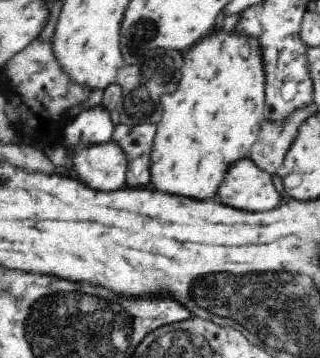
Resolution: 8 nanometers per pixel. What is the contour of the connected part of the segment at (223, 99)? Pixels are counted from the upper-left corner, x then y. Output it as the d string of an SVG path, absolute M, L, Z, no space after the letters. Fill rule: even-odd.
M219 25L211 30L205 38L195 42L191 49L183 53L183 69L178 87L173 93L158 95L163 106L162 119L156 127L152 146L150 187L181 193L187 197L205 197L213 195L213 189L225 175L229 161L249 158L251 145L259 135L259 121L263 119L265 105L265 62L261 38L237 32L233 29L222 29Z

